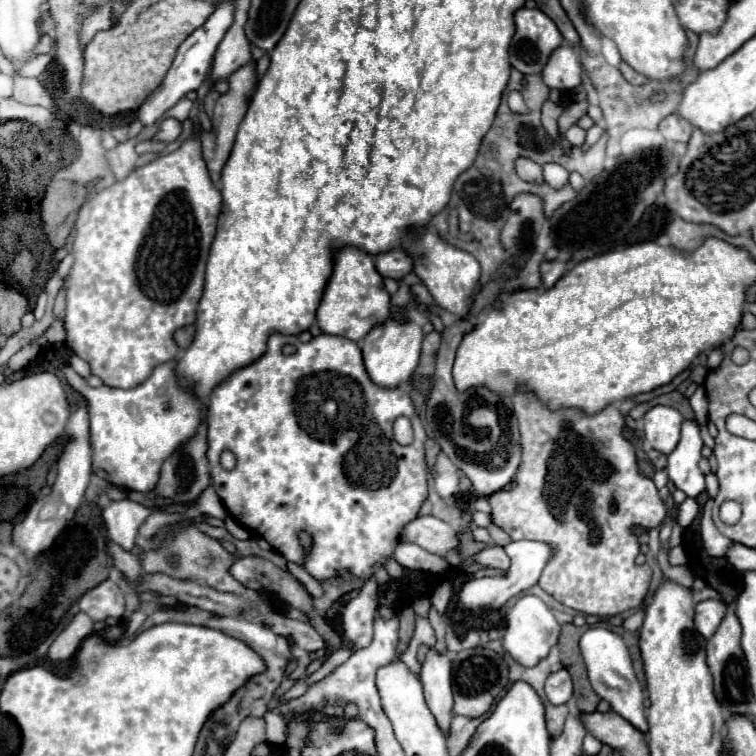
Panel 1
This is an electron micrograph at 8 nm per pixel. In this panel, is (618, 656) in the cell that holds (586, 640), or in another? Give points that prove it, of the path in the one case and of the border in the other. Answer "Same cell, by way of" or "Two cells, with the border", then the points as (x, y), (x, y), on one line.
Same cell, by way of (605, 653)

